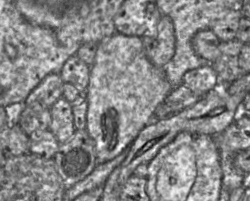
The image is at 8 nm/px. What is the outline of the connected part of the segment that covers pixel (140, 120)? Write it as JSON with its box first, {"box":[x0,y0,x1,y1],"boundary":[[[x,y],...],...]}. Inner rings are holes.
{"box":[85,31,173,164],"boundary":[[[116,31],[99,42],[86,87],[88,107],[85,129],[94,141],[96,164],[112,160],[129,147],[172,90],[173,86],[163,69],[147,58],[141,37]]]}

